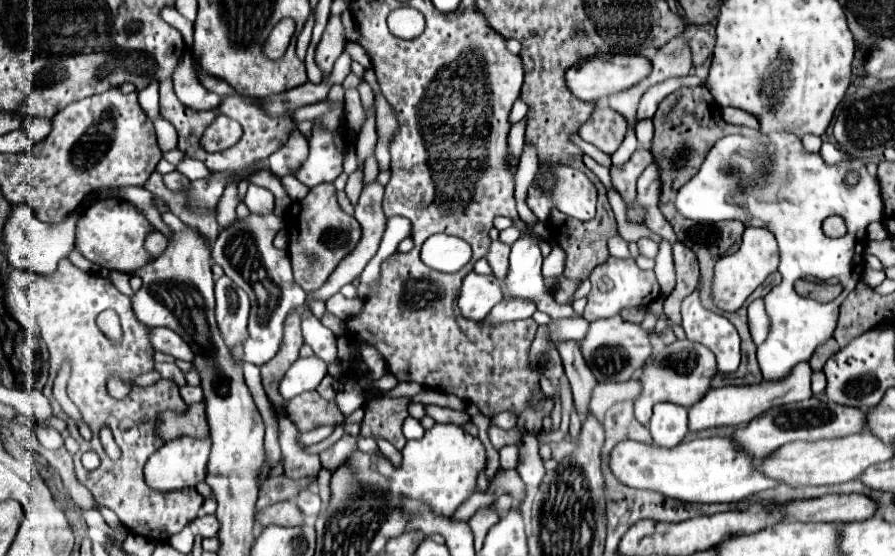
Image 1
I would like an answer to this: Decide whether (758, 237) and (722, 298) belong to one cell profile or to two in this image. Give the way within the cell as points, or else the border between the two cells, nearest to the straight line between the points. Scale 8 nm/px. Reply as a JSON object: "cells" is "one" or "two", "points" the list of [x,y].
{"cells":"one","points":[[719,294]]}

